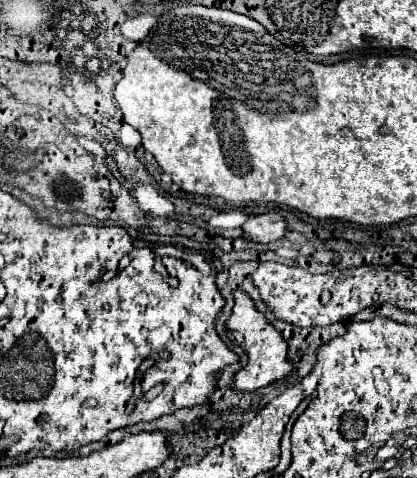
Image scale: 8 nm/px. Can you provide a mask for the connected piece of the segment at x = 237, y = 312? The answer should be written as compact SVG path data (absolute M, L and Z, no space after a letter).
M234 291L234 309L232 309L232 315L226 321L226 327L230 329L230 333L234 337L234 343L240 345L248 355L248 365L234 373L232 389L236 393L256 391L260 387L266 387L266 385L286 377L292 371L292 363L286 357L288 345L284 343L282 335L256 311L252 299L244 291Z

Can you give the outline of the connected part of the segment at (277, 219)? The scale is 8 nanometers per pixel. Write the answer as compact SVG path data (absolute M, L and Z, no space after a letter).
M264 213L252 215L242 225L242 237L254 243L270 243L284 239L286 235L286 221L278 213Z

